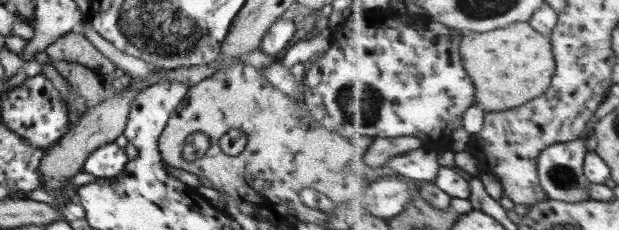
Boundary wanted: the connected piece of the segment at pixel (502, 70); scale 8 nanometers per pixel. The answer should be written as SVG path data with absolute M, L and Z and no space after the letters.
M529 22L485 33L466 32L461 57L476 86L476 102L485 113L513 109L543 96L552 88L557 67L550 35L539 33Z

